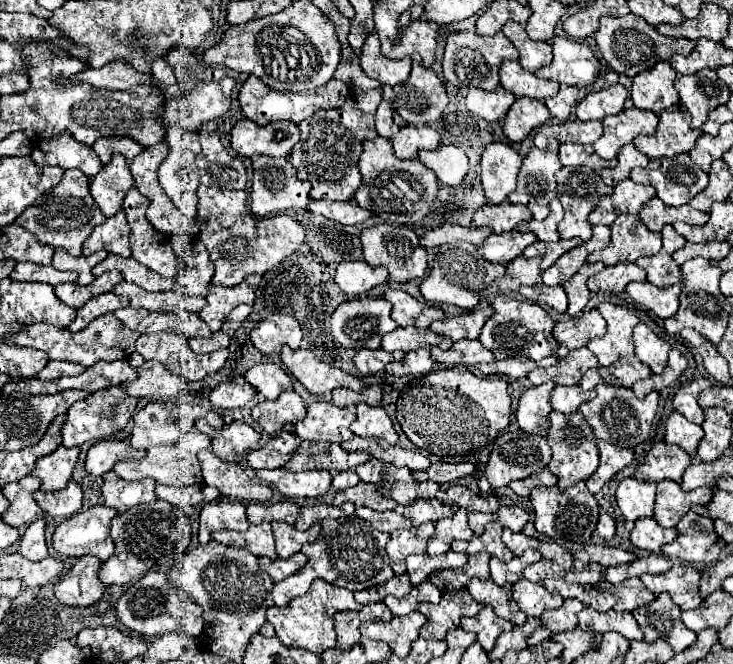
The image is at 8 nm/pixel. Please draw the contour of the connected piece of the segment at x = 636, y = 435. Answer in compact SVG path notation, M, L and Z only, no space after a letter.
M599 384L595 392L597 396L589 402L583 402L579 410L583 412L585 420L593 426L595 436L599 440L607 440L609 444L619 444L625 448L635 448L637 444L649 438L649 430L657 412L657 402L659 402L657 392L651 392L645 398L635 398L631 388L617 388L607 384Z

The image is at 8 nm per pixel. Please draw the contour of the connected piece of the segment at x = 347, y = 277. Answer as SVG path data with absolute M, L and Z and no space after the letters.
M359 260L359 262L339 264L335 282L345 294L359 296L359 294L383 284L387 280L387 276L389 276L387 268L375 268L363 260Z

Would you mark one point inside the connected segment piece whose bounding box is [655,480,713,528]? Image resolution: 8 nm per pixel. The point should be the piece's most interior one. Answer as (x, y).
(671, 504)

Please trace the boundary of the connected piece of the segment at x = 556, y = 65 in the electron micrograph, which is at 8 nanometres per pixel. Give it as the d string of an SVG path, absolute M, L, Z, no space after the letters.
M553 38L551 48L553 48L553 62L537 70L535 72L537 78L549 78L577 88L589 86L597 80L601 64L585 44L567 38Z

